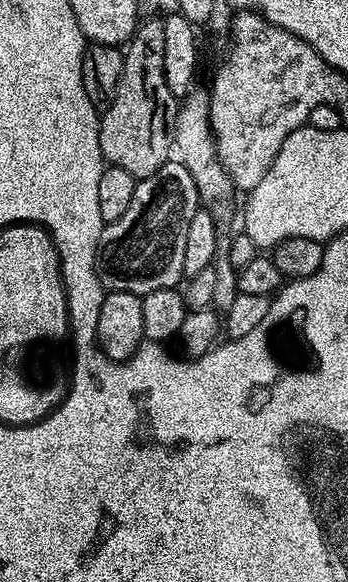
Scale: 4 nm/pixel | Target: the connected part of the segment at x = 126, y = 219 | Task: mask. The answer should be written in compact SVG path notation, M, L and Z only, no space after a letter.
M168 159L151 176L142 177L133 190L133 202L129 210L117 218L117 222L104 227L99 239L99 259L97 267L99 280L107 292L128 292L143 297L153 290L174 288L184 279L185 238L189 234L189 221L201 207L199 191L189 174L189 170L178 159Z

